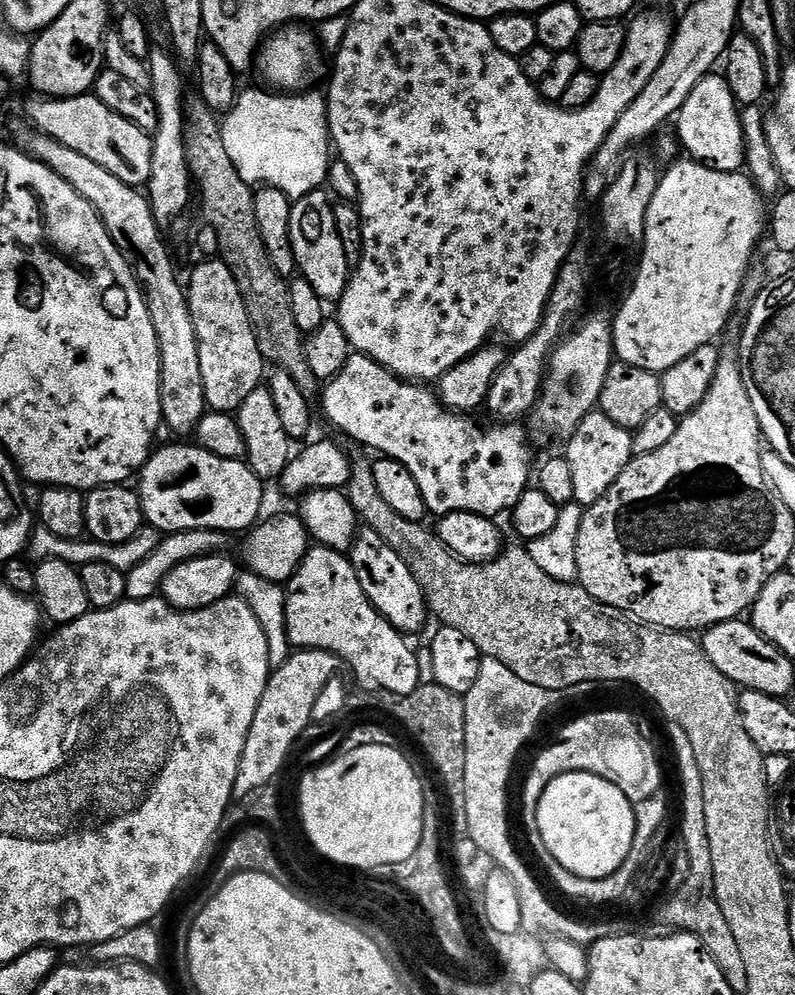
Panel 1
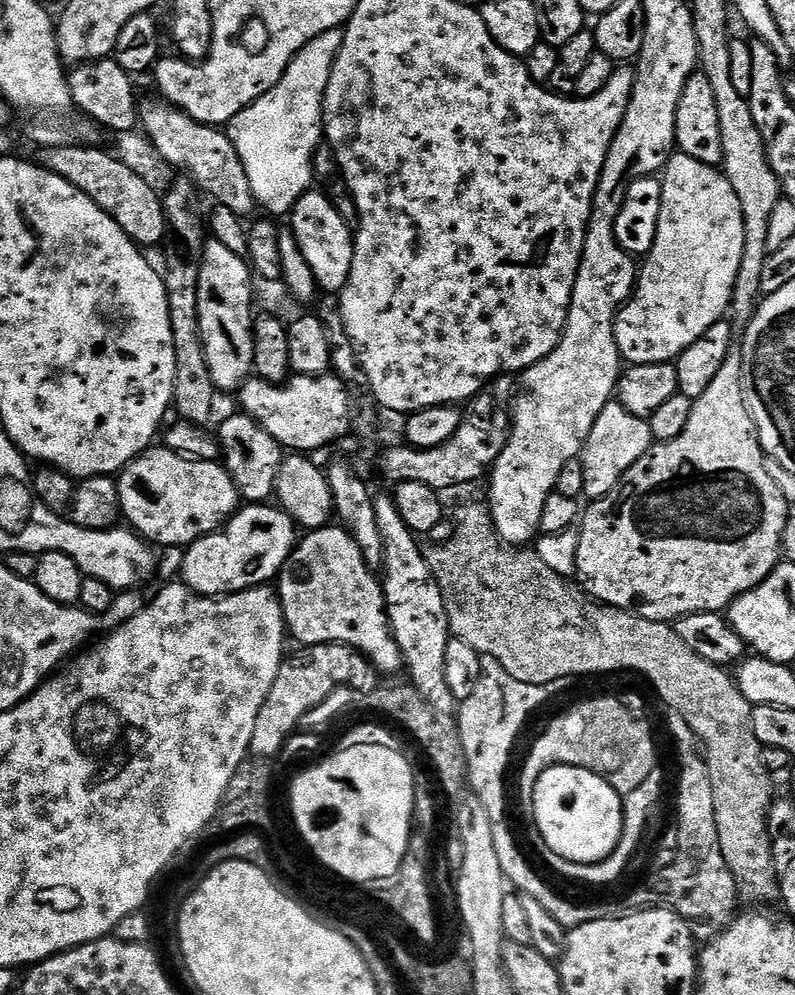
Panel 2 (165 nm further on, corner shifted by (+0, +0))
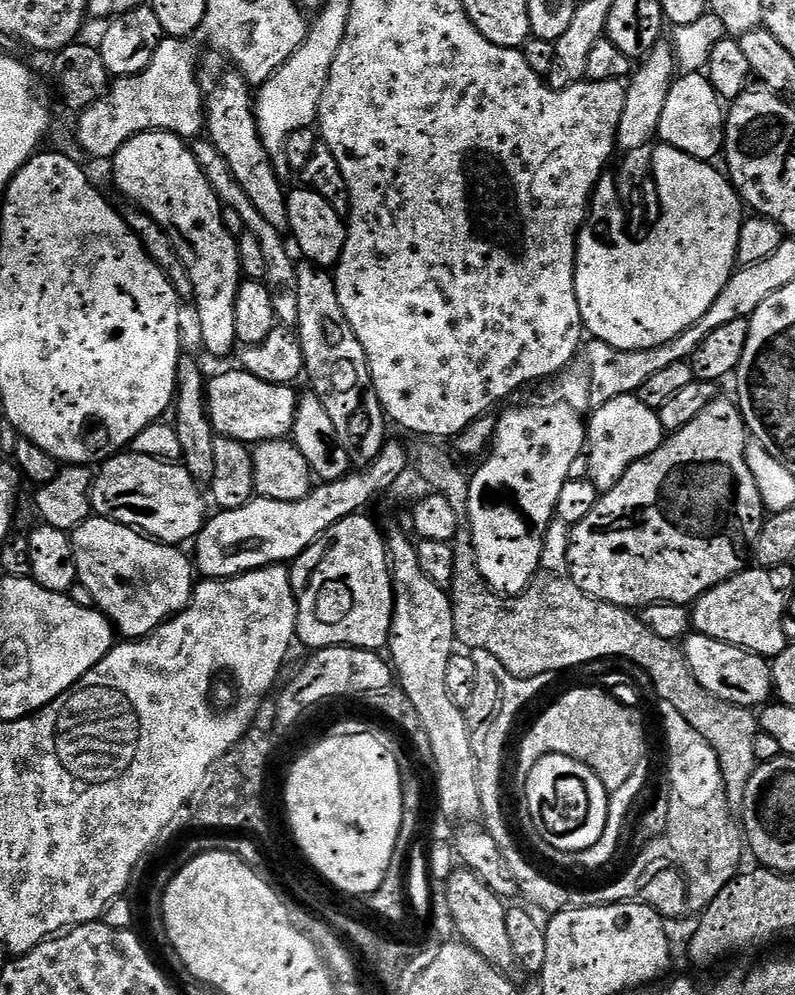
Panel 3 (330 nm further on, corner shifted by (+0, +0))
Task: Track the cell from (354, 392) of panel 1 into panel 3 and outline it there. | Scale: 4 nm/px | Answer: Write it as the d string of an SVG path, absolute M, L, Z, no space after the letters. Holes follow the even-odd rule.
M243 370L224 372L207 381L208 417L217 436L234 438L249 446L264 440L283 440L292 436L298 392L284 382L254 378Z

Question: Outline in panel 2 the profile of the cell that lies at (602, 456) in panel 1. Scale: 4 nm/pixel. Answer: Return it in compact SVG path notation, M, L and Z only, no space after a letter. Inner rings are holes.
M609 402L598 414L598 422L590 430L590 434L584 443L584 449L581 450L579 460L582 462L584 472L584 496L587 497L592 492L600 492L604 496L610 494L618 486L618 482L646 454L653 446L652 431L647 420L638 418L626 410L619 402Z

